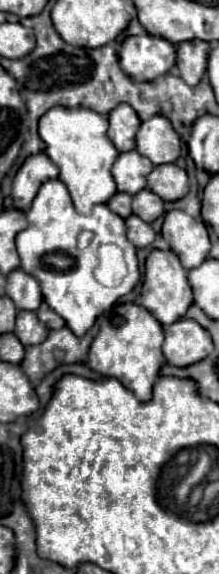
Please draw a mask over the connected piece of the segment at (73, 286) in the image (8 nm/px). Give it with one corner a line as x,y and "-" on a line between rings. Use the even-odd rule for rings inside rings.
48,180
48,182
44,182
40,186
40,190
38,190
38,194
36,194
30,210
26,212
26,218
28,218
28,228
16,236
16,248
18,248
18,254
20,254
20,268
24,272
28,272
30,276
36,276
36,280
40,282
44,300
48,302
48,306
54,312
58,312
66,320
66,326
76,336
84,336
92,328
92,324
96,322
96,318
102,312
110,310
114,306
114,302
120,296
128,294
138,284
138,280
140,280
140,270
138,270
138,260
136,260
136,248
126,238
124,220
120,216
116,216
106,204
94,206
94,210
92,210
90,216
78,214
72,208
68,190
64,188
64,184
60,180
-
100,244
118,244
124,250
124,258
126,258
126,264
128,264
128,276
116,288
106,288
106,286
98,284
98,280
94,278
94,270
96,270
96,264
98,264
96,250
98,250

